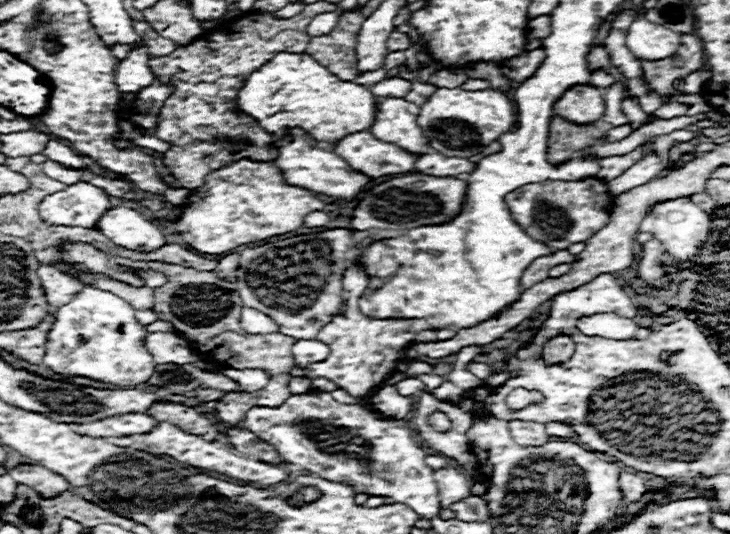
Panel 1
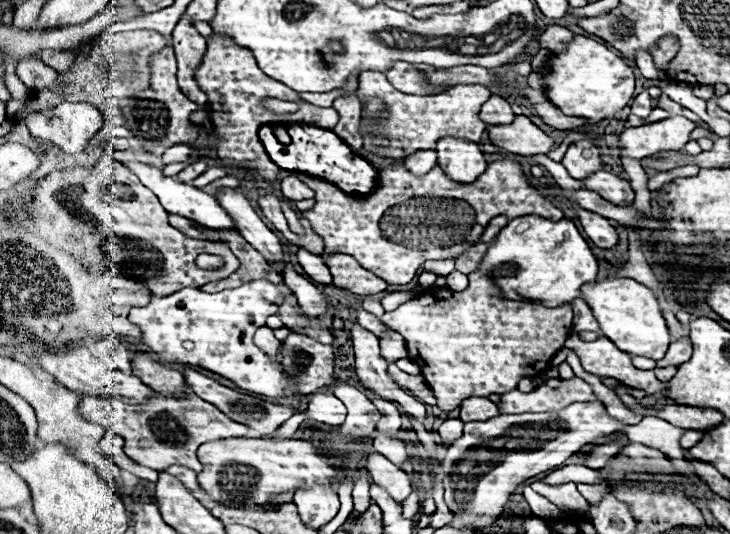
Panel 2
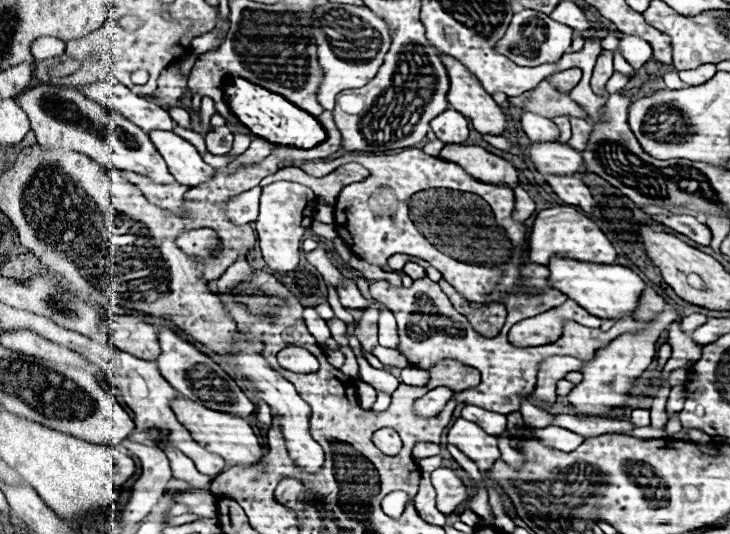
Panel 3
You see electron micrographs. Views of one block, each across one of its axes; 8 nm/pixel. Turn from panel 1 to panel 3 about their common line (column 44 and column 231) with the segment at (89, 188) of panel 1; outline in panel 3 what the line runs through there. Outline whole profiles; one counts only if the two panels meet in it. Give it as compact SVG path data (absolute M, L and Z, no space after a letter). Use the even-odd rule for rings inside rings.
M260 186L244 192L230 200L226 200L224 208L226 208L226 216L230 218L230 222L234 222L236 226L244 226L250 224L258 218L258 200L260 200Z

